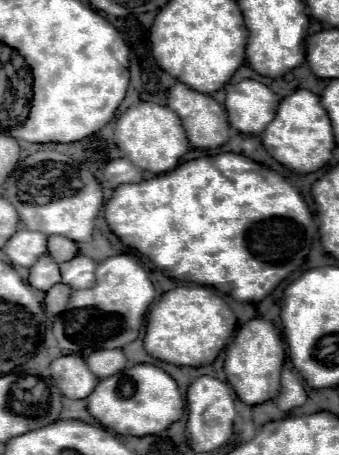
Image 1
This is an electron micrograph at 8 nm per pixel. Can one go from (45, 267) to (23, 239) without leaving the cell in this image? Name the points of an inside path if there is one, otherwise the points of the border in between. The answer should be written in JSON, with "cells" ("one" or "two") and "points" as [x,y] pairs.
{"cells":"two","points":[[27,271],[39,260],[40,256],[47,254]]}

